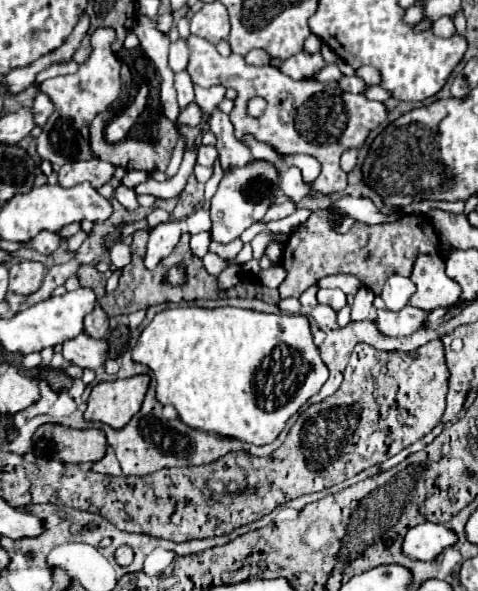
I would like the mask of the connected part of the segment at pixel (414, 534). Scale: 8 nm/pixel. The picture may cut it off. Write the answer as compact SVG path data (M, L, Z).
M423 522L411 528L403 540L403 552L413 560L435 560L447 546L453 546L457 536L443 524Z

